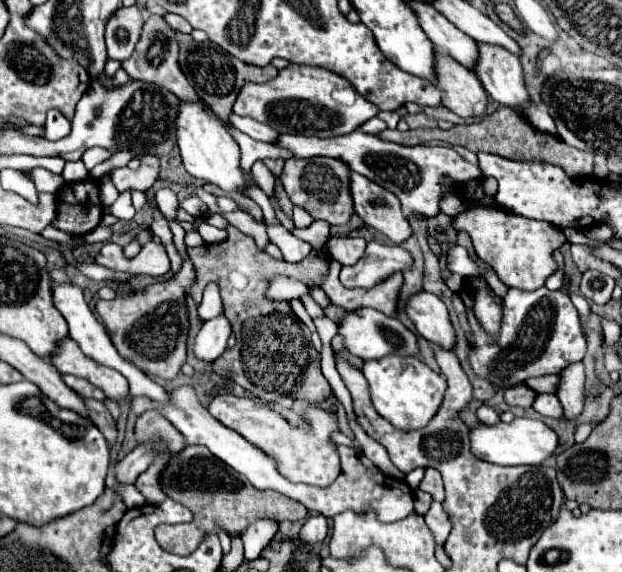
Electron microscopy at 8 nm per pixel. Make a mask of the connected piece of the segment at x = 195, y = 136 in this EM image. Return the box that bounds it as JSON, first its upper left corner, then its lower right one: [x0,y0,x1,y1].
[177,103,249,193]

